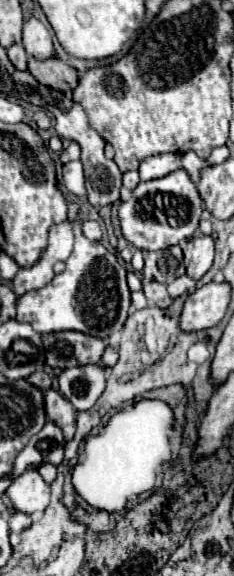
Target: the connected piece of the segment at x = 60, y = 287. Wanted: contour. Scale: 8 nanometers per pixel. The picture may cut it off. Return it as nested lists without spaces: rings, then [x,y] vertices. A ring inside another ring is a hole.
[[[78,233],[74,251],[66,259],[66,269],[60,275],[54,275],[54,279],[42,289],[24,293],[18,299],[16,307],[16,319],[30,323],[32,329],[36,329],[36,333],[40,335],[80,331],[92,337],[106,339],[122,331],[128,319],[130,291],[126,283],[126,267],[120,265],[114,253],[110,257],[110,251],[102,243],[90,241],[82,233]]]

